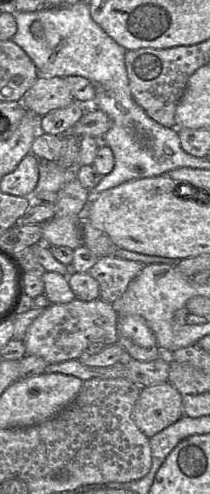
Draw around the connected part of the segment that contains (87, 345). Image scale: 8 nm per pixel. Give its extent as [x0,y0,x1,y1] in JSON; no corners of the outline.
[23,298,118,364]

